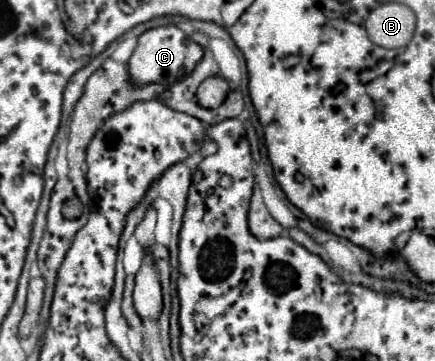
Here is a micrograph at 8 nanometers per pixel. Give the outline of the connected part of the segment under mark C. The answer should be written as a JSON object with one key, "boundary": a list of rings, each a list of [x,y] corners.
{"boundary":[[[176,25],[154,27],[154,29],[148,29],[146,33],[142,33],[138,39],[138,47],[128,61],[130,79],[136,85],[144,85],[144,83],[170,85],[170,83],[182,81],[186,75],[192,73],[192,69],[198,65],[202,55],[204,55],[202,47],[198,43],[194,43],[180,27],[176,27]]]}

